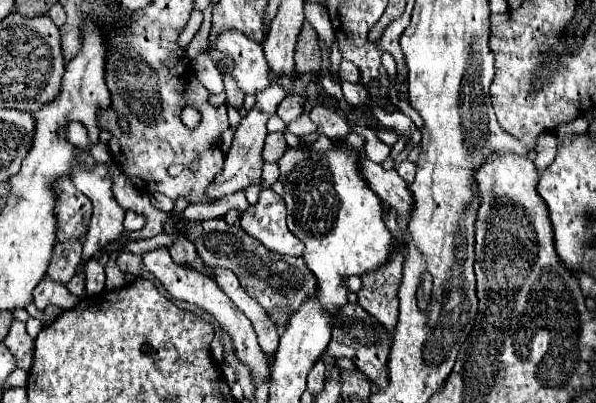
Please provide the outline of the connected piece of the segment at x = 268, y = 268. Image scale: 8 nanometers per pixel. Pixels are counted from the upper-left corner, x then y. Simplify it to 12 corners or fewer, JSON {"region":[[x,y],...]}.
{"region":[[217,219],[179,231],[209,267],[233,271],[287,321],[317,293],[303,257],[269,251]]}

